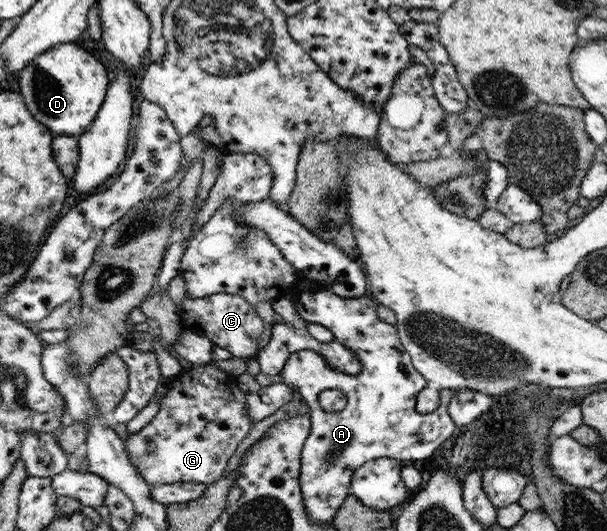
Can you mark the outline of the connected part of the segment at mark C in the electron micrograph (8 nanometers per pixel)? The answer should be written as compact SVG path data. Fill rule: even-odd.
M215 293L209 297L188 298L177 305L178 319L182 331L199 334L226 349L235 358L255 357L259 351L259 336L263 334L265 321L257 315L256 309L243 297L231 293Z

